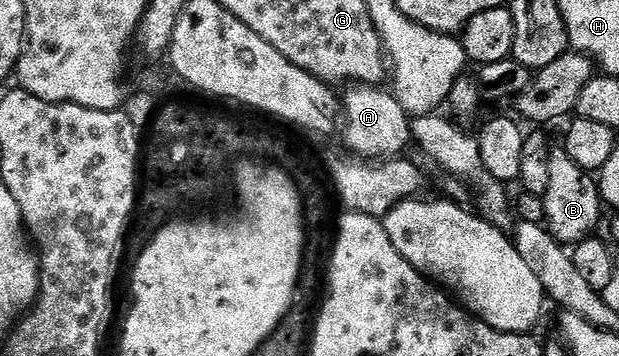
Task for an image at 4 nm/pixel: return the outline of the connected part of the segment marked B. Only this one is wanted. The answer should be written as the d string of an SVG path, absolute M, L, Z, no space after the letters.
M556 146L549 151L548 169L550 170L549 185L544 202L543 223L548 233L565 246L575 246L582 240L589 239L592 232L600 224L600 208L602 197L597 181L589 173L579 168L571 158L564 153L563 147Z

